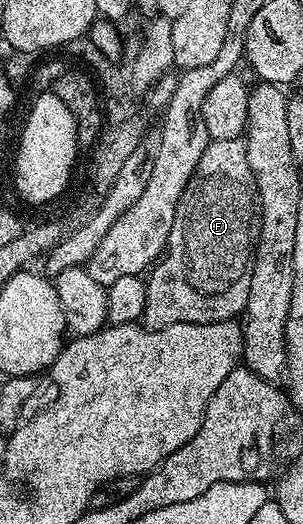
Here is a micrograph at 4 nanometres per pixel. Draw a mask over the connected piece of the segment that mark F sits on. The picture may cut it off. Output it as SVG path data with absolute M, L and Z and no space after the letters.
M245 140L211 141L204 155L200 155L200 163L196 163L196 171L192 171L192 179L188 179L180 203L176 203L166 251L145 278L146 298L141 324L148 329L163 329L169 325L211 325L217 321L235 320L245 313L259 235L258 188L252 167L248 165Z

